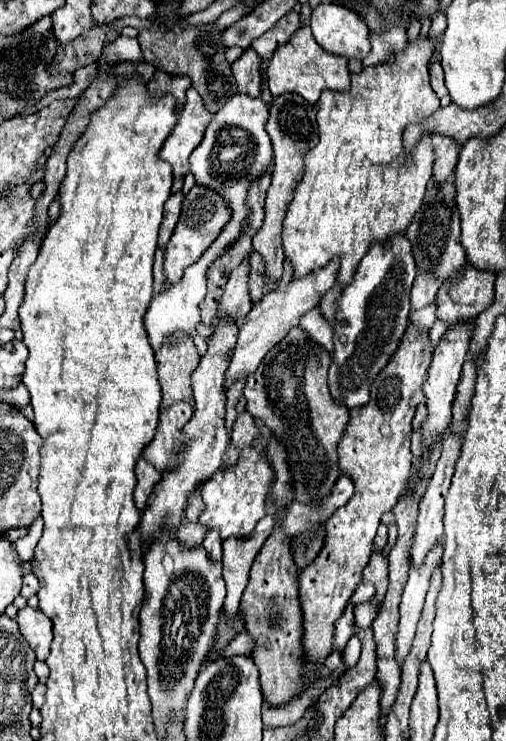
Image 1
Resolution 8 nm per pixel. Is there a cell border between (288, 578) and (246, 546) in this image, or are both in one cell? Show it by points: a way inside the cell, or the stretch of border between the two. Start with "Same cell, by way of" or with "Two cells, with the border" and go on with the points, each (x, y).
Two cells, with the border (240, 614), (241, 596), (248, 584), (252, 563), (260, 552), (262, 545), (266, 542), (266, 539), (273, 533), (274, 527), (277, 526)

